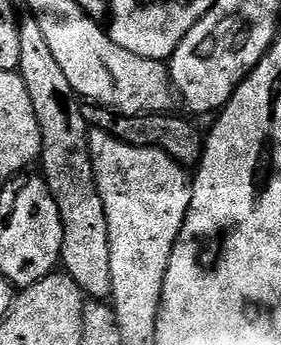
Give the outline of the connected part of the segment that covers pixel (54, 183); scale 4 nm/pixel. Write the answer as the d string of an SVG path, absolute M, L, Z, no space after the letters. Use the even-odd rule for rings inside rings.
M26 16L19 21L18 27L20 64L16 72L24 80L28 88L28 100L32 100L32 108L36 112L42 137L40 173L52 192L52 200L56 200L56 208L60 208L60 220L64 228L60 266L72 280L76 280L83 295L92 300L106 300L112 292L112 248L108 244L108 216L104 212L104 200L100 200L98 175L94 172L94 161L90 155L91 127L87 123L83 103L72 88L72 84L68 84L68 76L64 76L56 56L52 56L40 24L36 24L32 16Z

